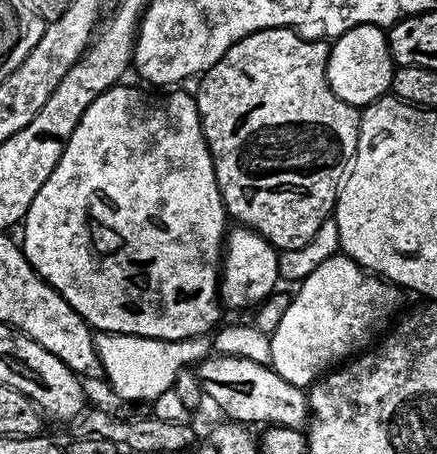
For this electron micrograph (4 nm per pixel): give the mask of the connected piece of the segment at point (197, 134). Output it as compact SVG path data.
M127 84L111 86L97 99L93 99L93 103L81 115L57 167L53 167L53 175L45 179L45 187L37 191L37 199L33 199L27 216L21 222L21 248L27 256L27 261L39 272L40 277L48 281L83 316L92 330L103 333L128 333L134 337L152 337L162 341L201 337L210 334L220 324L219 282L225 252L225 234L229 229L223 196L215 178L215 164L199 122L195 98L190 92L171 91L168 92L171 93L168 97L154 97L151 93L142 93L141 90Z

